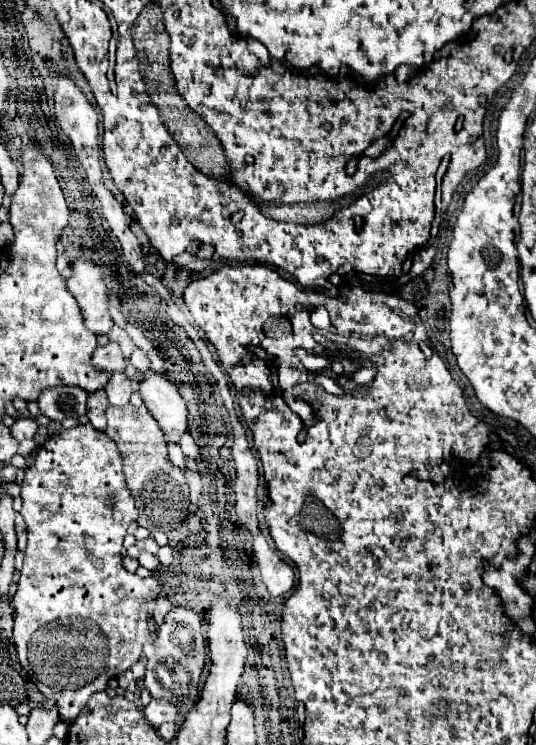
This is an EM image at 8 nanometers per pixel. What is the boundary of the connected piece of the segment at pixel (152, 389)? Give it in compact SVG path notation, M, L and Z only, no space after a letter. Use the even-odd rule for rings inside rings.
M149 371L143 373L139 393L145 401L145 407L159 423L159 429L165 435L165 443L179 443L179 437L189 429L185 399L177 387L165 377Z

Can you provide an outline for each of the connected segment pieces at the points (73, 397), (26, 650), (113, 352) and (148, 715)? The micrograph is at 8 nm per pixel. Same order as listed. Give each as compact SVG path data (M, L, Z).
M53 387L39 395L39 409L51 421L63 421L67 417L85 415L87 393L77 387Z
M91 423L77 425L73 429L61 431L59 435L49 437L39 447L33 465L25 471L25 479L23 479L23 487L21 487L21 499L23 499L21 515L23 515L25 523L27 523L27 529L29 529L29 541L27 541L27 549L25 549L25 563L23 563L23 569L21 569L21 581L19 581L17 593L15 593L15 625L13 625L15 649L17 649L17 657L19 657L21 667L37 683L35 687L43 693L43 697L55 701L61 721L63 723L73 723L75 717L79 715L79 711L85 707L87 699L95 691L105 691L109 679L125 673L139 659L139 655L143 651L143 645L149 643L149 639L151 639L147 610L153 611L151 601L161 593L161 585L159 585L159 581L155 577L141 579L137 573L129 573L129 571L123 569L123 563L121 563L121 559L123 559L121 557L123 537L127 533L129 523L133 523L137 519L135 499L131 497L131 491L127 489L127 483L123 481L123 457L121 457L119 449L117 449L115 441L111 441L105 433L93 429Z
M109 341L105 347L97 347L93 363L103 371L125 371L125 357L117 343Z
M151 699L151 703L143 709L143 713L145 713L145 719L157 729L157 727L163 725L163 723L175 721L175 717L177 717L177 707L171 705L171 703L161 703L161 701Z

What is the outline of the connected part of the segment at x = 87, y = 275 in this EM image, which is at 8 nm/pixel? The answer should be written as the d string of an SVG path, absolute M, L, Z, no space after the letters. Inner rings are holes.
M75 259L71 269L73 275L67 279L67 289L83 311L85 327L97 335L109 333L113 321L107 309L107 285L101 267L89 259Z

